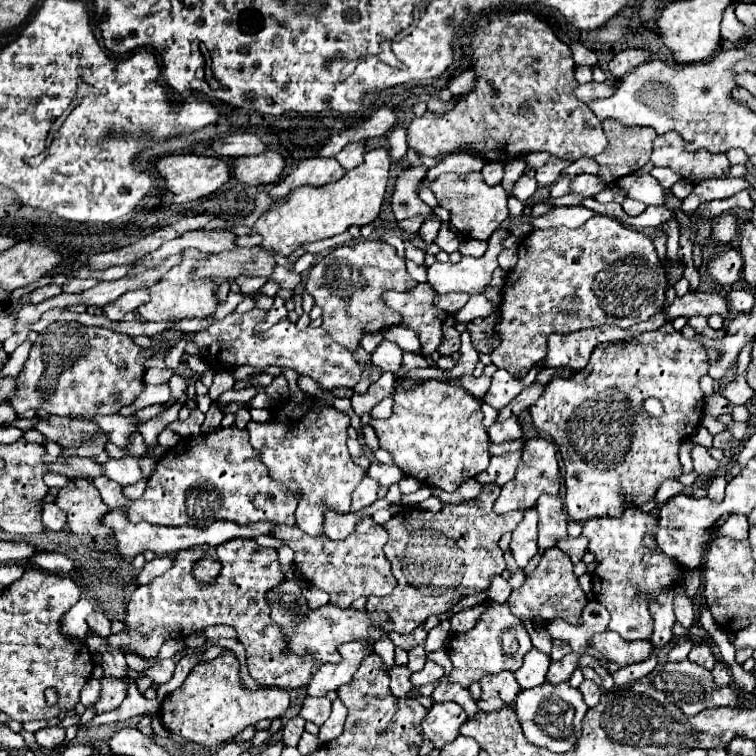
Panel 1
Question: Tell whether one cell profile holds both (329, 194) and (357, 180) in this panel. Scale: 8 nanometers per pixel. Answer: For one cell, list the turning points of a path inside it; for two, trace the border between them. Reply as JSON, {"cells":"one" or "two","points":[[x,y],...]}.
{"cells":"one","points":[[343,185]]}

